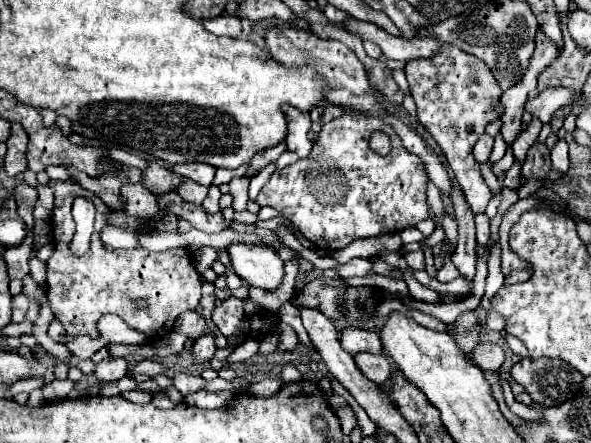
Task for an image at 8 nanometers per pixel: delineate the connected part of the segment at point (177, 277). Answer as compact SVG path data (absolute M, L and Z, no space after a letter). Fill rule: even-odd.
M51 180L49 186L55 192L55 208L51 214L53 228L53 244L55 252L47 260L47 296L51 300L51 308L55 318L67 328L67 334L87 334L91 338L99 338L97 322L105 314L117 314L123 318L133 330L145 334L147 338L165 336L173 330L179 314L187 310L197 310L201 300L201 276L191 262L191 254L187 248L171 248L165 252L151 252L137 244L137 248L119 248L107 250L101 242L101 230L109 224L109 214L113 212L103 200L99 200L93 192L83 190L73 182ZM85 196L97 208L95 232L91 238L91 248L83 256L71 254L71 238L75 234L75 222L71 218L73 198ZM143 298L147 302L145 310L133 308L133 302Z

